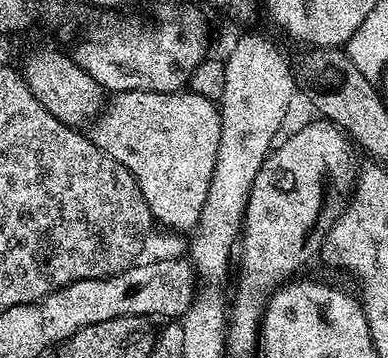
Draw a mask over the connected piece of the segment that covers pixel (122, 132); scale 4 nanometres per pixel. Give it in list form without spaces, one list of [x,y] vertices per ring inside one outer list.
[[[122,91],[113,94],[107,100],[106,106],[101,110],[100,114],[92,120],[90,124],[90,138],[92,144],[98,149],[102,149],[102,153],[106,153],[110,157],[114,157],[114,161],[118,161],[126,168],[134,177],[134,181],[138,185],[138,189],[142,189],[142,197],[146,197],[146,205],[150,205],[150,213],[153,220],[157,224],[160,223],[164,227],[169,227],[172,231],[188,231],[191,232],[195,228],[196,223],[200,219],[202,207],[206,205],[206,195],[210,189],[210,181],[214,173],[216,158],[218,157],[218,137],[220,136],[220,112],[217,104],[213,100],[194,95],[191,93],[158,93],[157,91]]]

